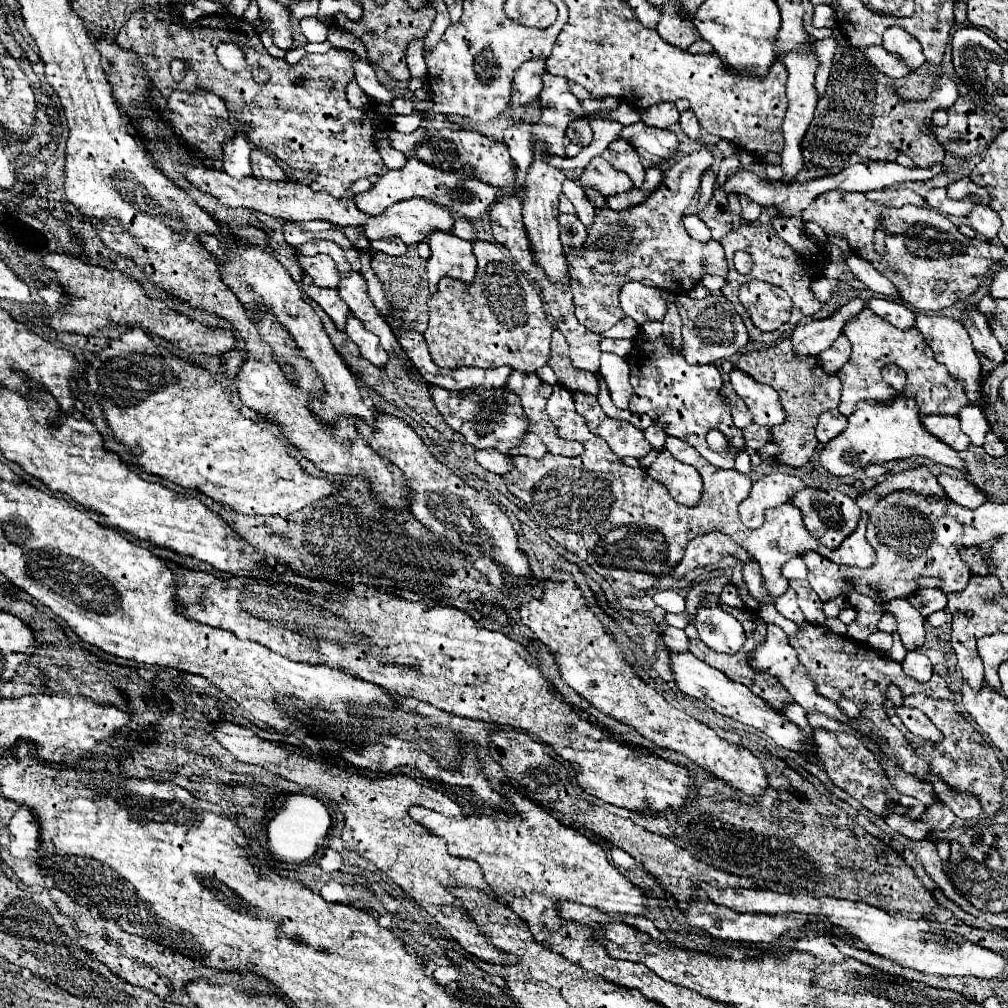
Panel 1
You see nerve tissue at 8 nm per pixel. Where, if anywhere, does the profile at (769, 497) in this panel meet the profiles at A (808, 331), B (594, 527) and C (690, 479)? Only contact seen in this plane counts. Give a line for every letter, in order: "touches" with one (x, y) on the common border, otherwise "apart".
A: apart
B: touches (763, 514)
C: apart

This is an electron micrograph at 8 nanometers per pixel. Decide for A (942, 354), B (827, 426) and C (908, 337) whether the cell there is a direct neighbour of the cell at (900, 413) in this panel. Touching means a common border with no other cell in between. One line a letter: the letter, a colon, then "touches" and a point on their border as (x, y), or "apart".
A: apart
B: touches (839, 434)
C: touches (872, 400)

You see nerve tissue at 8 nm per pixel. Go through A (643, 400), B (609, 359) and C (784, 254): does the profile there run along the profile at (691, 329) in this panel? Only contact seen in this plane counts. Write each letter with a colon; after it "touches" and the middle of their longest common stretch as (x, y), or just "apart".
A: touches (693, 364)
B: apart
C: touches (725, 298)

